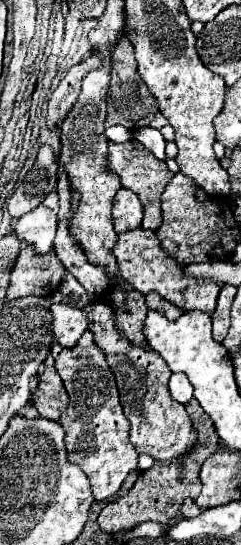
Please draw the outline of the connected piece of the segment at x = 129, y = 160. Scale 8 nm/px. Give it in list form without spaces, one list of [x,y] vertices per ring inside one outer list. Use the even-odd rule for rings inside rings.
[[[129,140],[129,142],[123,142],[123,144],[109,142],[109,168],[115,174],[119,174],[123,188],[129,188],[139,196],[139,200],[141,200],[141,204],[145,208],[141,228],[157,230],[161,226],[161,222],[163,222],[163,218],[161,218],[161,194],[163,194],[167,182],[173,178],[173,172],[167,168],[167,164],[157,160],[153,156],[153,152],[147,150],[141,142]]]

